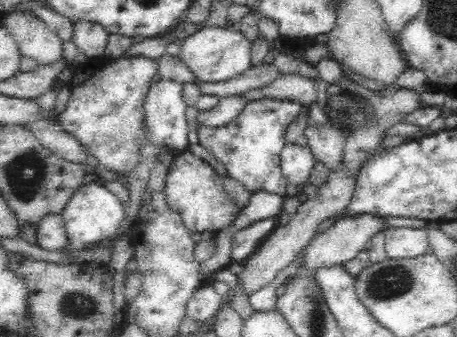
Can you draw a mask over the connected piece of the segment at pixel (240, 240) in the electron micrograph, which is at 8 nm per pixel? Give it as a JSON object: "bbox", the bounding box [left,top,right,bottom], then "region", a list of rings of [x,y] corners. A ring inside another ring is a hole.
{"bbox":[231,219,278,263],"region":[[[263,219],[263,221],[253,222],[251,225],[239,230],[232,237],[231,259],[242,263],[247,259],[260,245],[260,239],[271,233],[275,225],[278,225],[277,219]]]}

